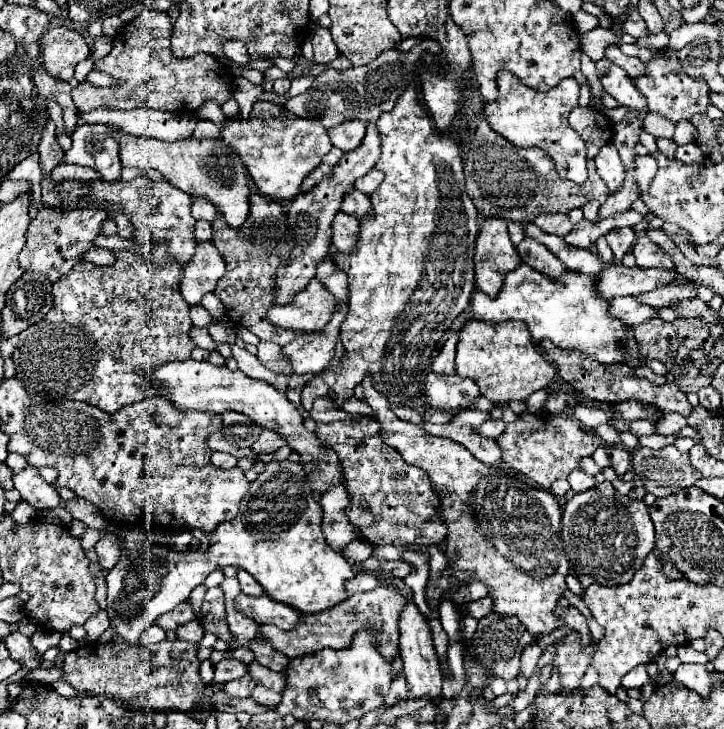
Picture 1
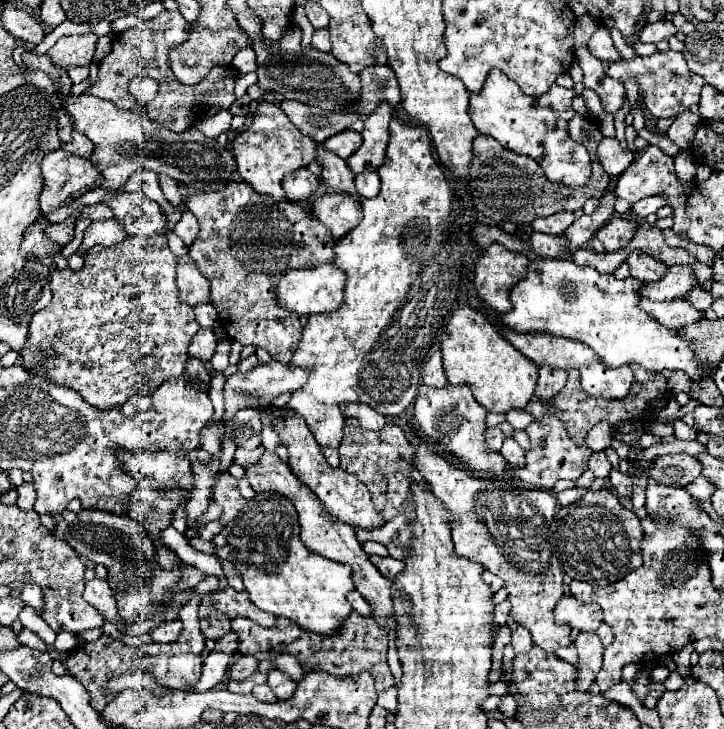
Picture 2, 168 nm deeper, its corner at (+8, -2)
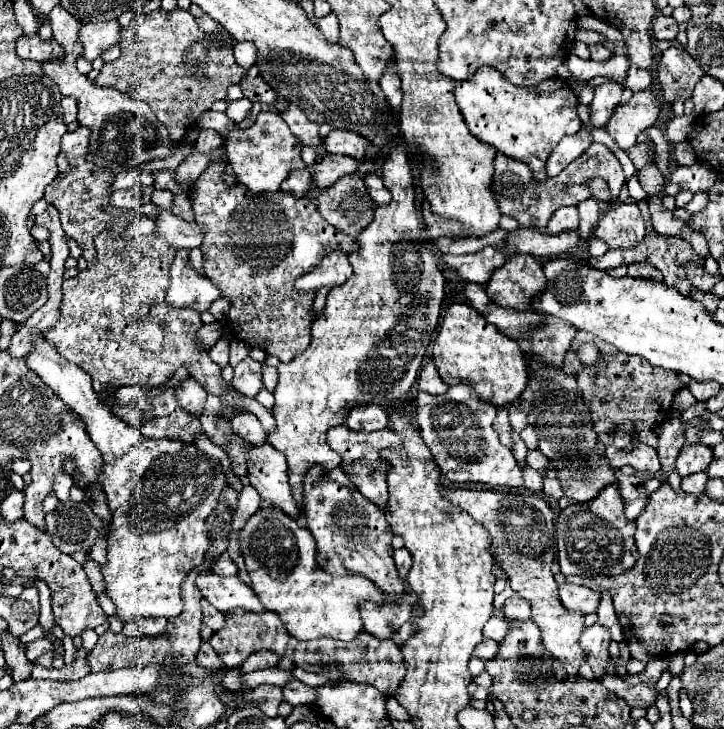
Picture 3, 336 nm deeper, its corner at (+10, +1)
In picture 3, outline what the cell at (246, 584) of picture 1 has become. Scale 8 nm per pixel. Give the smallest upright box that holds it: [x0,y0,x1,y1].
[210,551,238,577]

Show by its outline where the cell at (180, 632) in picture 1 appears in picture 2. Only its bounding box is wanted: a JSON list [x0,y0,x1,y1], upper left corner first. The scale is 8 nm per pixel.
[148,620,182,642]

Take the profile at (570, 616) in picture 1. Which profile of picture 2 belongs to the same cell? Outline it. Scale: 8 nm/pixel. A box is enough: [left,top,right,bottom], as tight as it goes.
[556,598,602,632]

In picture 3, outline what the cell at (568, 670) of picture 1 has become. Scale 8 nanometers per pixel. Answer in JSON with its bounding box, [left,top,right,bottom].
[580,623,612,679]

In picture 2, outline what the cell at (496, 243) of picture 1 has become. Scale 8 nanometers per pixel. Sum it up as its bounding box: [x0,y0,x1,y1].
[474,244,528,312]

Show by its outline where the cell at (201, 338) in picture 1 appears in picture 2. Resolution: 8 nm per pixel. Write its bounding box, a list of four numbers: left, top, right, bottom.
[188,328,218,362]

